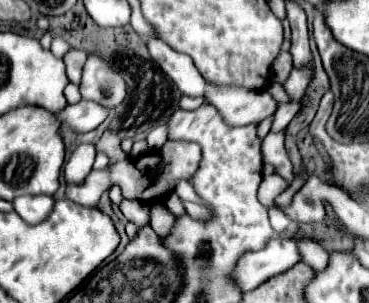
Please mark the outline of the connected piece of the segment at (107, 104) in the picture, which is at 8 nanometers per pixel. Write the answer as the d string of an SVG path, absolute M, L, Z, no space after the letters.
M92 54L82 72L80 94L84 100L94 100L104 108L116 108L126 96L126 82L100 56Z

